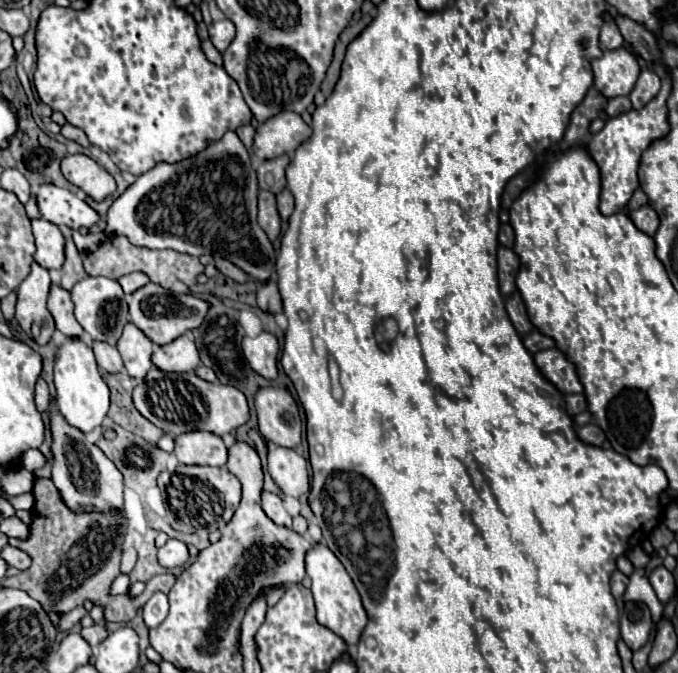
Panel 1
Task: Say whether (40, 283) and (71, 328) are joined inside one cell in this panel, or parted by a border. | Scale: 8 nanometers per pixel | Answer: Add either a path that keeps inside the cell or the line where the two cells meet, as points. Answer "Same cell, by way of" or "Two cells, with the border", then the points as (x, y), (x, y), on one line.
Two cells, with the border (53, 280), (51, 282), (47, 306), (48, 311), (50, 311), (52, 317), (54, 318), (55, 330), (57, 332)

